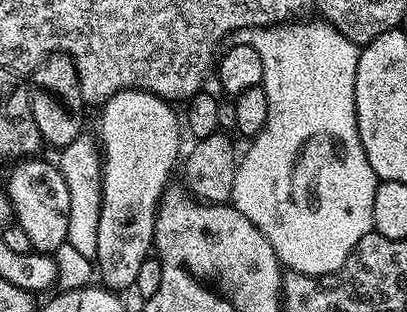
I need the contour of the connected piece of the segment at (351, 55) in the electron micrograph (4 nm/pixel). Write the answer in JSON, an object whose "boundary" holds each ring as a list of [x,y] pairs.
{"boundary":[[[299,19],[294,23],[246,29],[233,43],[253,47],[261,55],[262,86],[265,99],[269,99],[269,116],[259,134],[250,138],[251,146],[244,153],[242,150],[238,158],[230,204],[269,239],[284,270],[310,277],[336,273],[359,240],[372,232],[373,195],[380,182],[365,159],[357,131],[355,72],[360,46],[322,19]]]}

